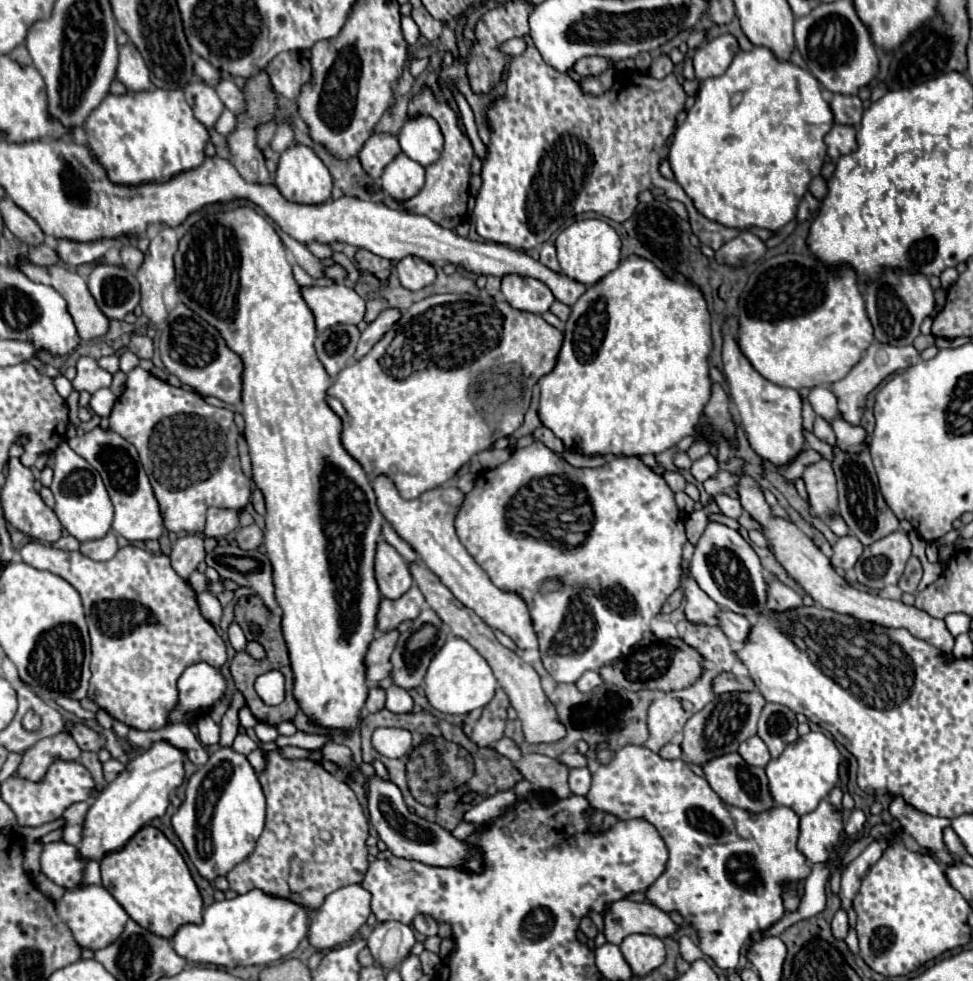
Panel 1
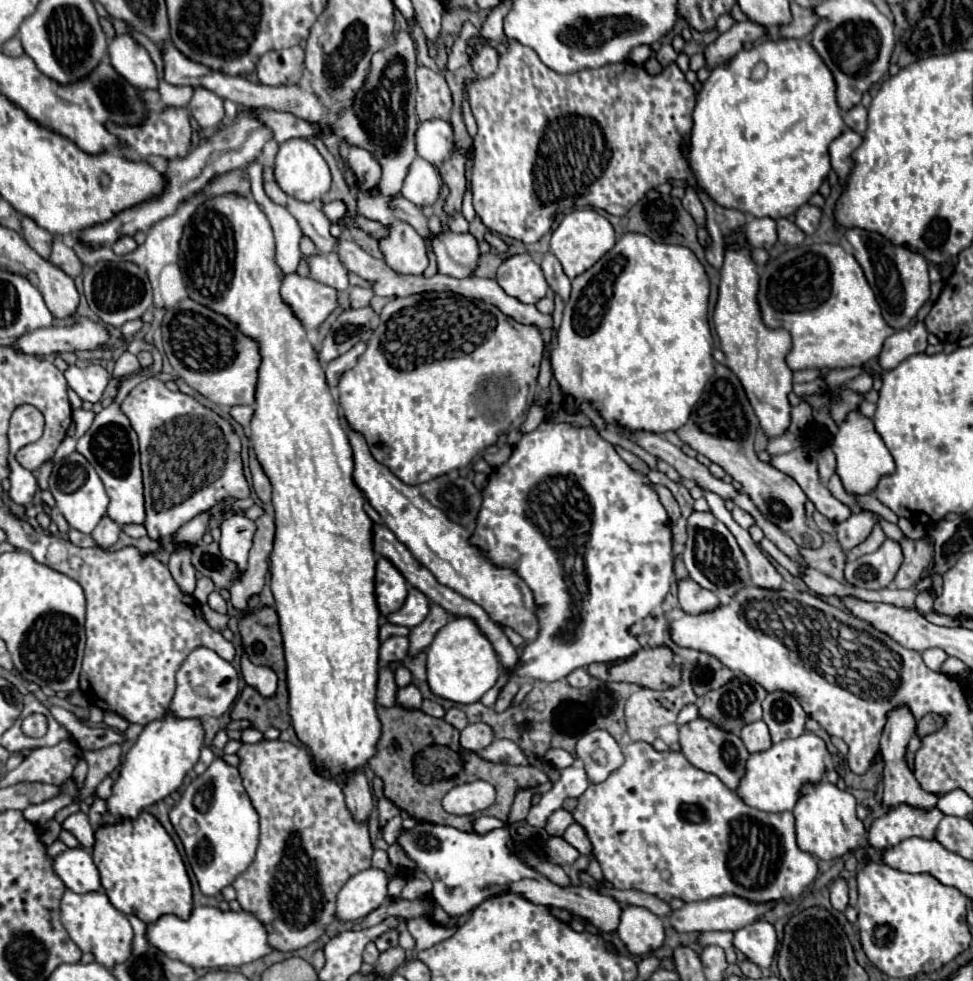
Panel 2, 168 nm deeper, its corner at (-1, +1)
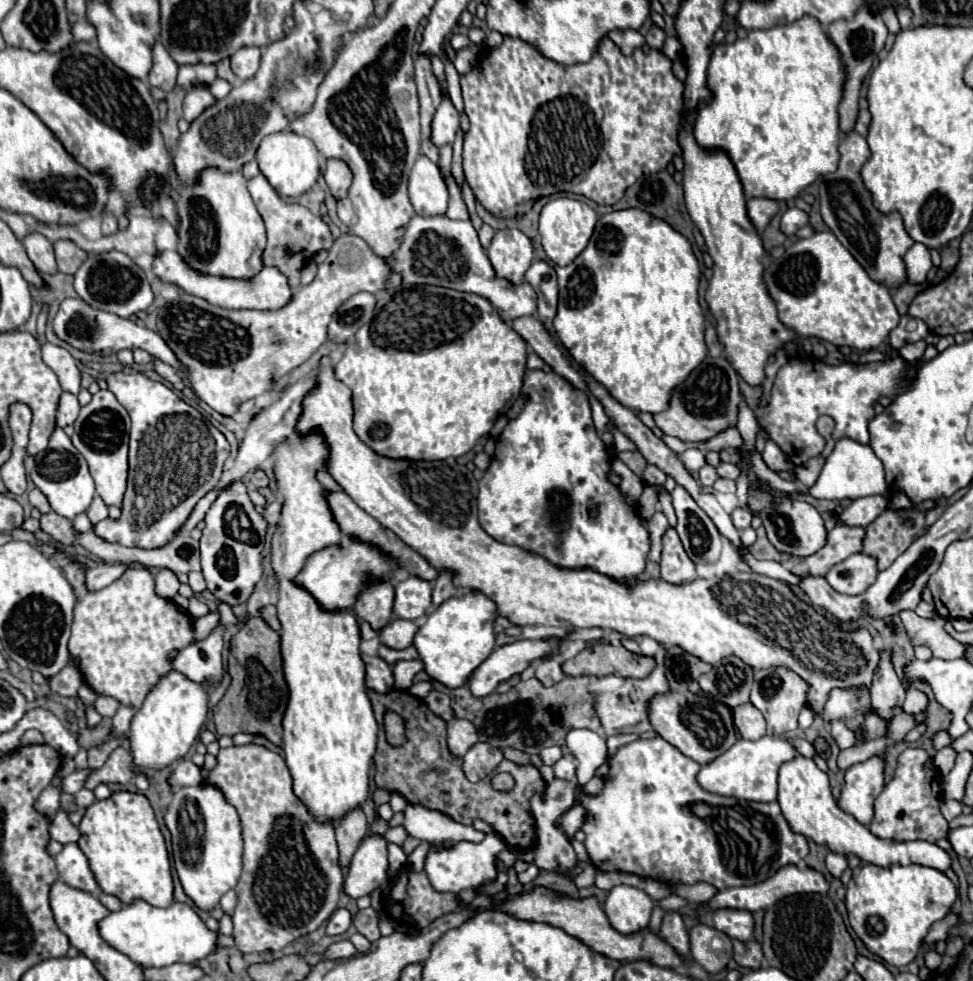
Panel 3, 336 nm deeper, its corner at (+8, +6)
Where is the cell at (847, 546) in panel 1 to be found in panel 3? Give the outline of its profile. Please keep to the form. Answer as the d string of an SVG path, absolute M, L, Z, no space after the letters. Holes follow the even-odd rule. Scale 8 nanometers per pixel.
M882 495L860 497L860 499L854 499L854 501L842 511L840 519L846 521L846 525L866 527L866 525L872 523L886 507L888 507L888 499L882 497Z

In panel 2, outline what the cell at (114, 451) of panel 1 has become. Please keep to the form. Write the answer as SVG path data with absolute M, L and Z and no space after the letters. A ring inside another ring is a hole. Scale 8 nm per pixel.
M123 390L111 402L111 406L103 408L95 416L91 428L77 440L77 452L89 460L89 464L95 468L95 472L105 484L107 496L111 500L107 508L107 516L119 526L125 526L125 524L145 522L145 498L143 498L143 476L139 464L137 434L133 432L129 418L119 410L121 400L123 400Z

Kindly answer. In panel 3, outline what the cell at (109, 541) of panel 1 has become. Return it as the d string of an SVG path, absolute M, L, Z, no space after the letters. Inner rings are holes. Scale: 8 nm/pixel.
M96 495L96 497L92 499L92 503L90 503L90 507L88 507L86 513L88 513L88 517L90 517L92 523L98 523L98 521L102 521L102 519L108 517L108 507L106 507L106 503L102 501L102 497Z

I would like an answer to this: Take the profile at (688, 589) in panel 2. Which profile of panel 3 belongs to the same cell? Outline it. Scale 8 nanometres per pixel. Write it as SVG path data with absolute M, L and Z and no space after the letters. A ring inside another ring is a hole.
M672 527L666 533L662 559L660 559L660 573L662 573L662 579L670 581L670 583L682 583L682 581L696 579L694 563L688 557L688 553L684 551L682 541Z

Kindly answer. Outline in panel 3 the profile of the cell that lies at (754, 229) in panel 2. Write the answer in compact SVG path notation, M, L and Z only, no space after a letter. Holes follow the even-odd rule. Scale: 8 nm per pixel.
M768 197L748 199L748 215L758 231L762 231L768 225L768 221L778 213L778 209L780 203L776 199L768 199Z

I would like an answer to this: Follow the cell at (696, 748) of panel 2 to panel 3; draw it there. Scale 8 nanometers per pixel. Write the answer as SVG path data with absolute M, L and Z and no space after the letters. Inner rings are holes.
M686 689L654 695L648 701L648 721L660 737L670 741L674 747L678 747L684 755L700 765L722 755L736 743L736 729L730 707L706 693L692 693Z

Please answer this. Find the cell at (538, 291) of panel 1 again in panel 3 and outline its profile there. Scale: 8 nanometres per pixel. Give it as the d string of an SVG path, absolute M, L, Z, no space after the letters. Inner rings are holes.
M502 229L494 235L488 257L498 273L498 277L506 277L508 281L524 281L524 273L534 259L530 239L518 229Z

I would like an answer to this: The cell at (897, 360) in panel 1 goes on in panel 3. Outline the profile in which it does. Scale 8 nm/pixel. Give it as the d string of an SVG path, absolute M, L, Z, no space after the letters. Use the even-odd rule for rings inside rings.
M904 315L904 317L900 317L898 327L890 331L890 345L892 345L892 349L898 351L902 345L920 341L926 335L928 335L926 323L922 323L920 319L914 319L910 315Z

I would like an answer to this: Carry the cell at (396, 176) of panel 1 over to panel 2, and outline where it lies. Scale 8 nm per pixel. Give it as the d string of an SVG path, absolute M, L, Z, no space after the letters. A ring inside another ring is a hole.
M417 156L407 170L401 194L415 206L427 206L437 200L439 190L441 190L441 178L437 174L437 168Z

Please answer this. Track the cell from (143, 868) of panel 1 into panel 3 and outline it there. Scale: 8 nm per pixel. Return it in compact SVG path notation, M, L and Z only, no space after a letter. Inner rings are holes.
M114 791L104 801L94 801L78 825L80 849L88 857L90 869L108 895L116 895L122 903L144 899L154 907L172 903L172 875L164 837L148 799L142 793Z

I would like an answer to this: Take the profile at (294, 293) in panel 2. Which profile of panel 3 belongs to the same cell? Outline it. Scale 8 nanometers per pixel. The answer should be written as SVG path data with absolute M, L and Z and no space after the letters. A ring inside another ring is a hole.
M160 251L154 255L152 273L164 281L172 283L178 289L182 289L188 295L202 297L212 305L218 305L222 309L280 309L290 301L292 289L286 285L286 277L278 273L278 269L264 267L260 273L256 273L250 279L228 279L228 277L216 277L216 275L204 275L190 265L176 253L176 251Z

